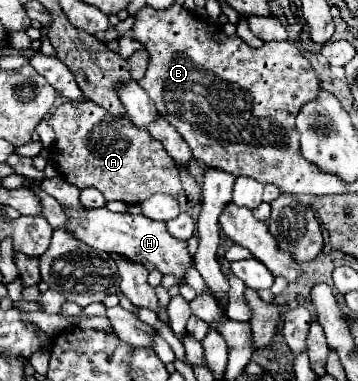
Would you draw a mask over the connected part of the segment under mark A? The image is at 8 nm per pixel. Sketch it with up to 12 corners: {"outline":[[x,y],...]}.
{"outline":[[88,100],[48,124],[58,174],[106,200],[182,188],[148,130]]}

